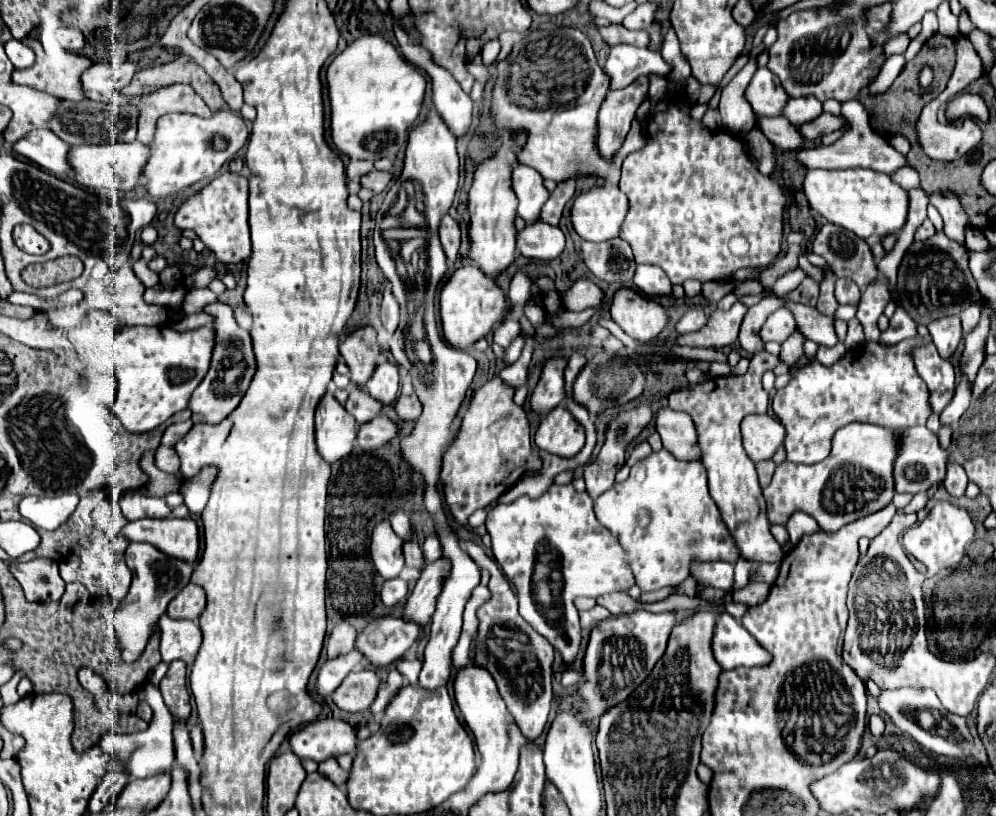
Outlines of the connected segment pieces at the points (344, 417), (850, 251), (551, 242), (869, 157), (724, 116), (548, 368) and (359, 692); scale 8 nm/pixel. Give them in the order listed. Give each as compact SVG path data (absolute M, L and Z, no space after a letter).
M327 390L317 404L315 412L315 442L319 454L331 464L345 458L357 436L357 420L335 400L333 392Z
M821 226L813 240L813 252L827 260L827 268L837 278L851 278L861 290L877 278L875 260L867 242L841 226Z
M537 220L517 232L517 250L525 258L553 260L563 252L563 248L565 236L557 226L549 226Z
M843 102L841 114L843 116L855 116L855 124L851 126L851 130L833 144L820 144L819 146L811 144L811 146L803 146L801 150L797 150L795 160L801 166L805 166L807 170L811 170L811 168L857 168L859 166L859 168L871 168L871 170L877 170L883 174L893 174L893 170L907 164L905 156L901 156L897 150L893 150L885 138L871 132L869 122L867 122L867 110L861 104Z
M751 58L737 72L737 76L721 90L721 100L719 100L719 114L721 114L721 122L723 122L721 126L723 126L723 130L727 130L729 134L739 136L739 138L745 136L755 124L753 110L743 96L755 70L757 70L757 64L755 64L755 58Z
M553 358L553 360L547 360L547 364L543 366L541 380L529 398L529 404L535 412L547 414L551 408L563 404L563 400L565 400L565 392L563 392L565 364L567 364L567 360Z
M353 670L331 694L333 704L343 712L363 712L375 700L379 676L373 670Z

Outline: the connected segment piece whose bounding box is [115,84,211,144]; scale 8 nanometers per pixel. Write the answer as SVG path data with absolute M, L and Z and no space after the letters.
M171 84L165 88L155 90L149 96L143 98L127 98L117 96L115 102L121 104L139 104L143 110L143 144L149 144L153 140L155 122L159 116L167 112L189 112L197 116L211 116L209 106L201 100L201 96L195 94L195 90L189 84Z

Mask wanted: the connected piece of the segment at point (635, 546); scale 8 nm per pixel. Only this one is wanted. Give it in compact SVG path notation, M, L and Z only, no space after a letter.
M661 448L659 452L653 452L649 458L637 462L637 464L631 468L631 474L629 474L629 478L627 478L625 482L613 484L613 488L609 488L605 494L601 494L601 496L595 500L595 514L607 514L607 516L613 520L615 532L617 532L623 548L625 548L627 554L629 554L629 564L631 564L631 570L633 570L633 574L635 574L635 582L637 582L637 586L639 586L643 592L659 590L659 588L663 588L663 586L681 584L681 582L689 576L689 564L691 564L693 558L697 558L697 560L725 560L725 562L731 562L731 564L735 564L735 562L739 560L737 548L735 548L735 544L733 544L733 540L731 540L731 536L729 536L729 532L727 532L727 528L725 528L725 524L723 524L723 520L721 520L721 516L719 516L719 510L717 510L715 502L713 502L711 496L709 496L705 466L703 466L699 460L689 460L689 462L677 460L677 458L675 458L669 450L665 450L665 448Z

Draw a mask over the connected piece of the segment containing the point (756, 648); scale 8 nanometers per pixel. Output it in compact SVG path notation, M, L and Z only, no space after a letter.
M719 612L719 620L715 624L713 640L711 640L713 656L723 670L731 670L737 666L759 666L771 660L769 652L765 652L753 636L727 612Z

